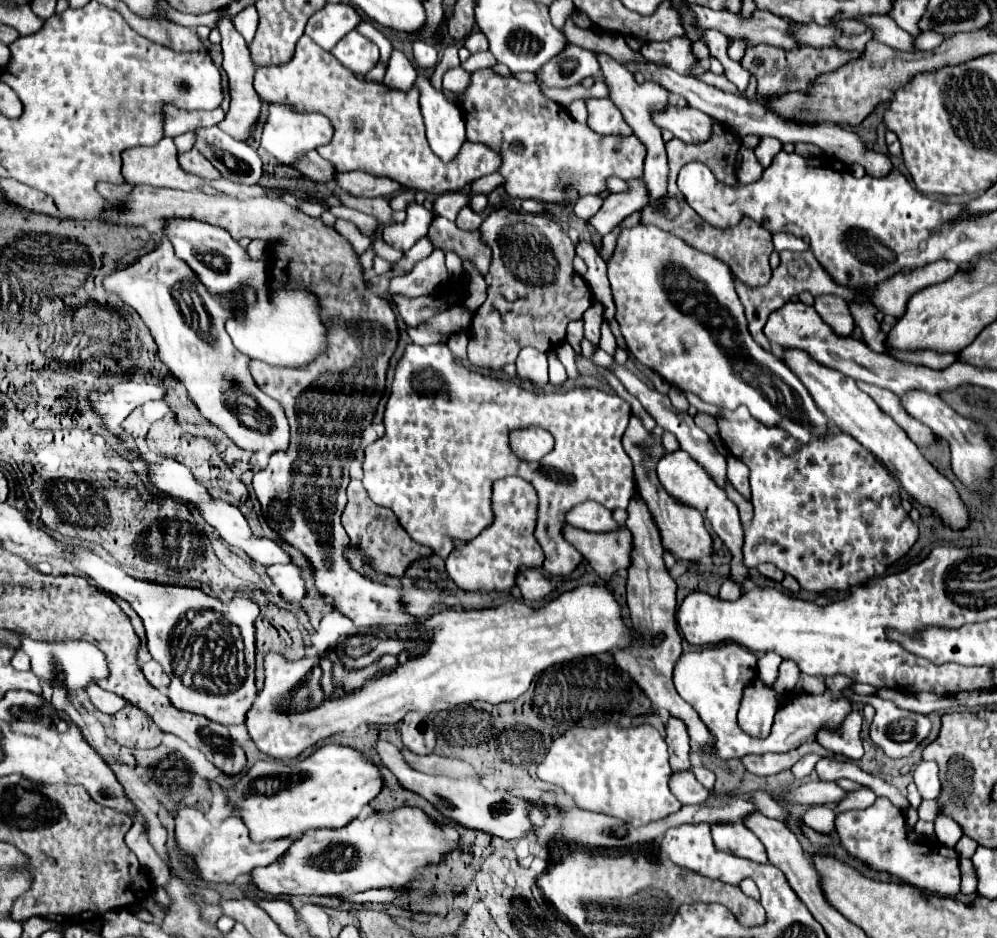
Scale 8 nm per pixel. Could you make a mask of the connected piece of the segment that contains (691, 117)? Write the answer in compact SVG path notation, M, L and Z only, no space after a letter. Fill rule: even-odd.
M668 105L664 113L656 113L654 123L662 129L670 129L676 139L684 143L704 143L712 135L712 127L716 119L700 113L692 107L674 107Z

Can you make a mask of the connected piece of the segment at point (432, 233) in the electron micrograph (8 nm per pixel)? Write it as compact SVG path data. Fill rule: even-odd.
M438 217L432 221L428 237L432 239L436 249L456 251L462 259L472 259L482 275L488 273L488 265L492 261L492 251L480 239L480 231L462 231L456 223Z

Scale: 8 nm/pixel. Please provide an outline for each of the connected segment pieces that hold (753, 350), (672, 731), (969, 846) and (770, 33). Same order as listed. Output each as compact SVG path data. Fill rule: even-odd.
M636 225L632 229L624 229L622 235L618 237L618 245L616 245L616 251L612 255L612 259L608 261L608 279L610 279L610 287L612 287L612 295L614 295L614 303L616 303L616 321L620 323L620 331L622 331L622 337L626 339L626 345L628 349L636 355L636 359L650 367L654 373L658 373L662 379L666 379L670 385L682 389L682 391L692 391L696 393L704 403L710 403L710 405L716 405L716 407L726 407L726 409L736 409L738 405L746 405L750 415L758 421L762 421L764 425L778 425L778 427L784 427L792 437L800 439L802 443L808 443L810 437L828 437L832 433L830 425L828 425L828 419L824 417L824 413L820 413L820 409L814 405L810 393L806 391L806 387L802 385L802 381L786 367L786 363L776 357L774 353L770 351L764 351L750 335L748 331L748 323L746 323L746 317L744 317L744 305L740 303L738 295L736 295L736 287L734 287L734 275L728 267L728 263L720 261L718 257L712 257L708 253L702 253L702 251L696 251L694 247L686 245L684 241L680 241L678 237L654 227L654 225Z
M670 717L670 723L666 725L666 743L668 743L668 753L670 753L670 767L674 773L680 771L690 771L690 741L688 741L688 731L684 723L676 717Z
M964 835L964 837L956 843L956 847L954 847L954 849L956 849L956 853L958 853L960 857L968 857L968 859L970 859L970 857L974 855L976 847L978 847L978 843L976 843L976 841L972 841L970 837L966 837L966 835Z
M686 3L686 9L692 11L694 25L698 29L704 29L704 31L706 29L718 29L730 41L742 39L742 41L748 41L748 43L770 43L770 45L776 45L776 47L782 47L782 49L796 49L796 47L800 47L800 43L796 43L796 39L790 33L788 21L782 19L782 17L778 17L778 15L774 15L774 13L768 13L768 11L762 11L762 9L754 9L752 15L748 19L744 19L740 15L740 11L738 13L732 13L728 9L714 11L714 9L706 9L704 5L700 7L700 5L690 5L690 3Z

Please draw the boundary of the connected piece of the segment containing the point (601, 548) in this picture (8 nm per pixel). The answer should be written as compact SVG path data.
M566 525L564 535L588 559L602 581L610 581L612 575L632 565L632 535L628 529L592 533Z

